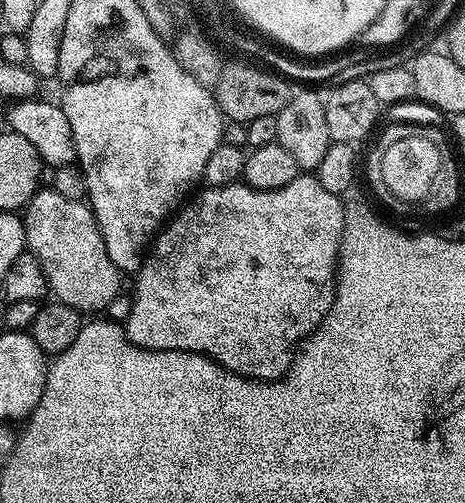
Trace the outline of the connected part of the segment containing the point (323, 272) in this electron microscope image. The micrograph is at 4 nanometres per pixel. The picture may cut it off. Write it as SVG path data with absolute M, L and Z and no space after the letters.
M313 175L294 177L292 181L285 183L285 187L273 191L253 189L246 183L207 187L203 191L204 193L192 205L184 204L166 222L162 232L154 238L149 256L134 278L136 281L132 311L125 322L127 339L142 349L180 349L190 353L203 353L207 357L212 357L218 365L223 365L234 373L240 373L242 377L252 377L255 381L277 381L287 373L291 361L295 358L299 342L304 337L310 337L311 332L325 319L325 315L331 310L331 304L335 302L339 244L343 238L344 202L340 194L325 191L325 187L321 187L321 183Z

